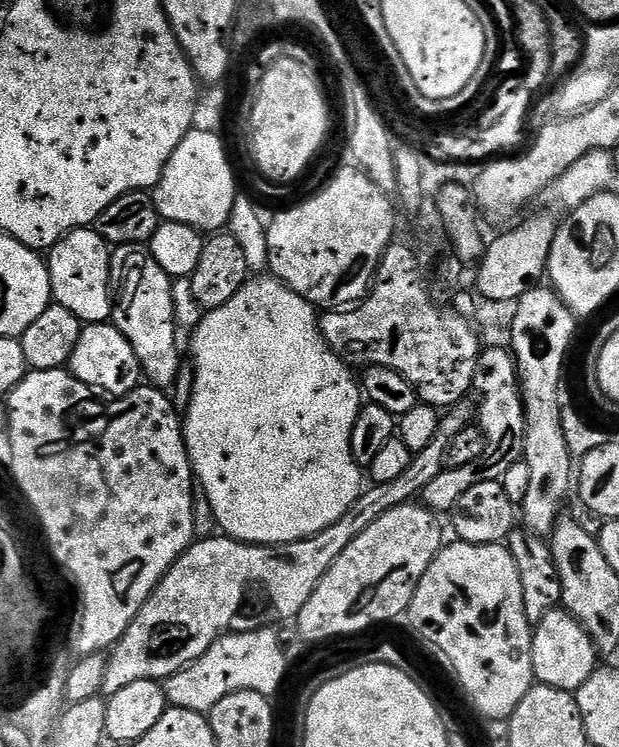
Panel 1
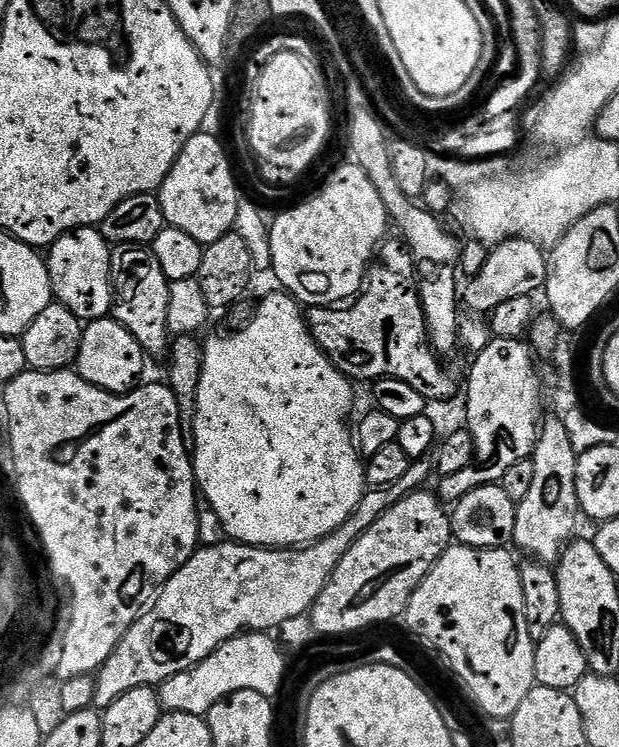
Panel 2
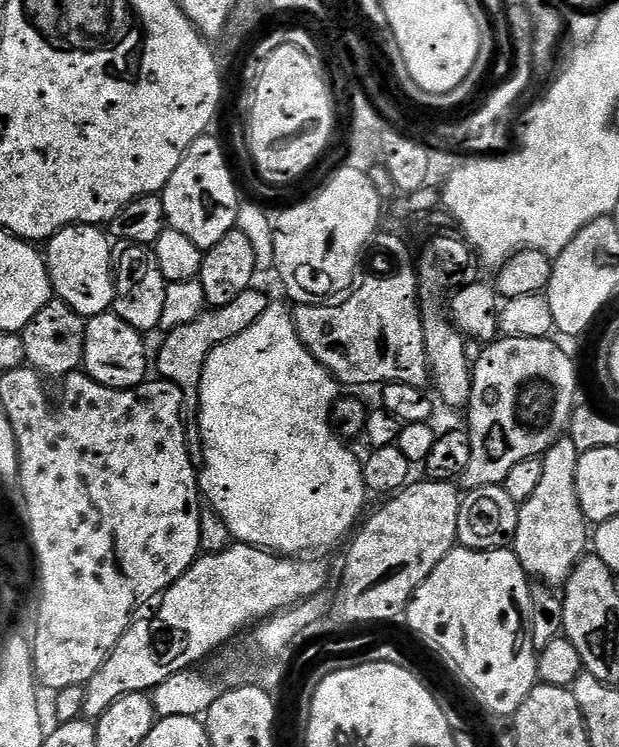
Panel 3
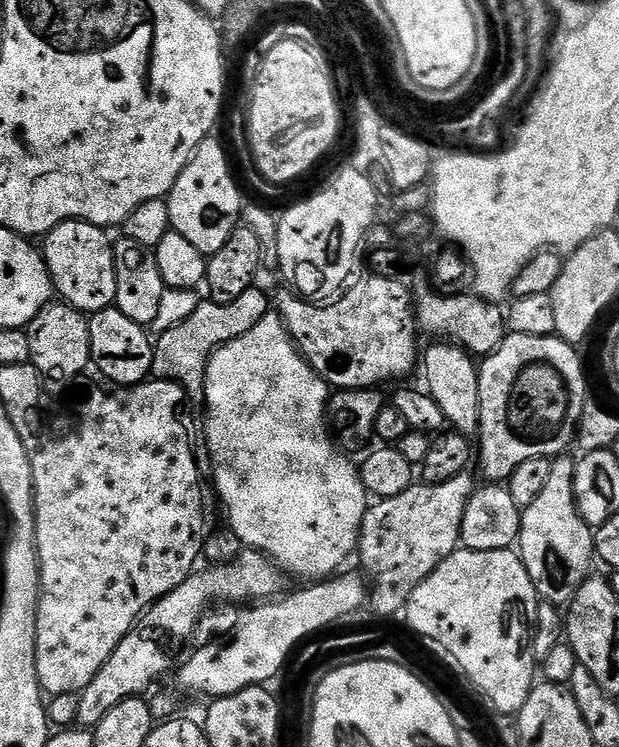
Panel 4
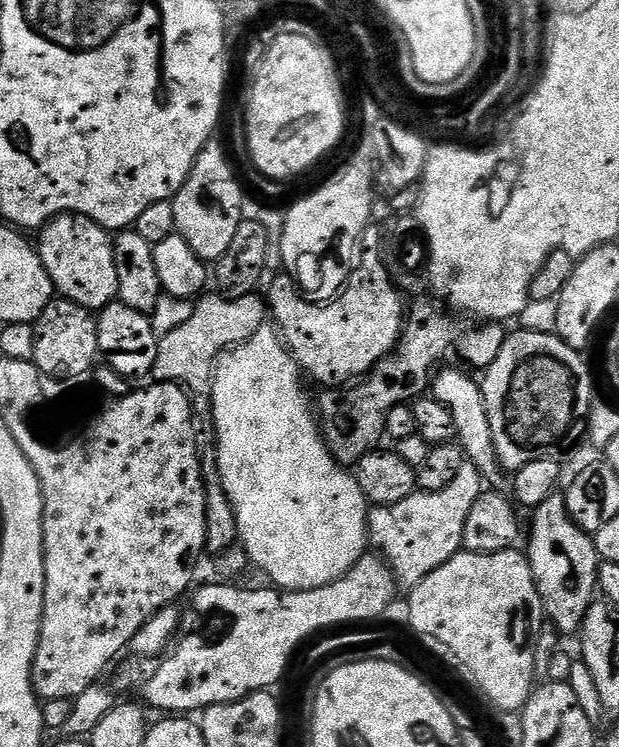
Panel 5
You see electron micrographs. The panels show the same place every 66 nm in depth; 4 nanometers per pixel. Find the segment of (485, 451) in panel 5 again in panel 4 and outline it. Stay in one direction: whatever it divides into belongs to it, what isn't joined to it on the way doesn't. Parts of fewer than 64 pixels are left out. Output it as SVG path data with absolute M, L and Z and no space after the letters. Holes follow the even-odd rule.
M432 342L422 352L422 372L424 384L429 396L438 402L445 421L455 431L472 438L480 431L480 403L478 402L478 364L465 349L451 342Z

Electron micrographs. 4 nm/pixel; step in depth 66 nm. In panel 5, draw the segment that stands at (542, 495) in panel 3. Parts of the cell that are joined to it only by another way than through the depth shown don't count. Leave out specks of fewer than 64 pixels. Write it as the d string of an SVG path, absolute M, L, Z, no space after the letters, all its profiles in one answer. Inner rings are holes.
M553 494L550 498L546 498L546 502L542 502L542 506L535 508L531 516L532 533L528 536L526 555L540 600L544 603L545 617L556 627L561 637L575 637L586 618L586 610L594 603L594 597L598 592L598 573L602 561L596 552L596 541L570 518L563 495Z

